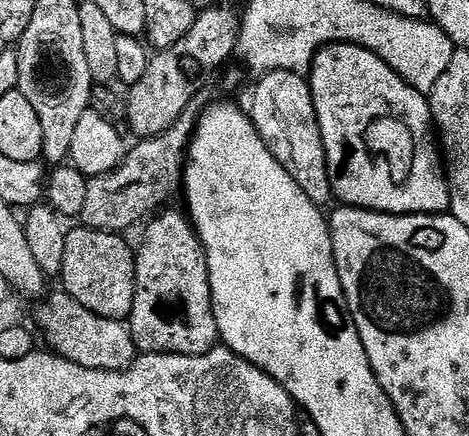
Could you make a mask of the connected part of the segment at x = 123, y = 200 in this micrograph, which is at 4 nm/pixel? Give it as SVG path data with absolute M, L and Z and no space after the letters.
M193 100L187 107L187 111L183 111L183 115L179 115L176 123L167 131L163 131L163 135L138 140L137 146L134 149L132 146L126 152L125 160L117 168L109 173L101 173L98 177L88 178L87 200L83 202L80 224L86 229L102 229L105 233L124 234L125 229L131 228L136 221L144 222L150 215L156 214L166 204L164 201L176 189L178 192L182 188L183 170L187 164L189 146L195 136L197 122L200 121L202 112L203 105L200 105L200 100Z

